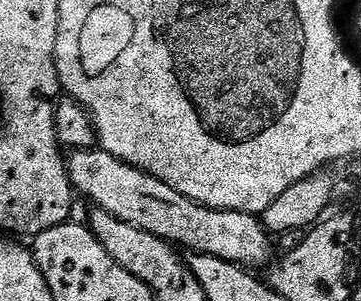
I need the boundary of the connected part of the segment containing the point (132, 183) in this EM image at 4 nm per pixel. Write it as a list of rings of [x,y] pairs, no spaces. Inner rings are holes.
[[[100,148],[72,151],[67,158],[67,169],[69,183],[73,185],[74,191],[80,197],[82,194],[90,198],[96,209],[123,220],[123,224],[151,232],[182,251],[219,256],[246,268],[264,267],[270,261],[271,238],[260,217],[199,206],[187,196],[175,192],[175,188],[163,184],[163,180],[151,176],[145,170],[136,170],[131,164]]]

